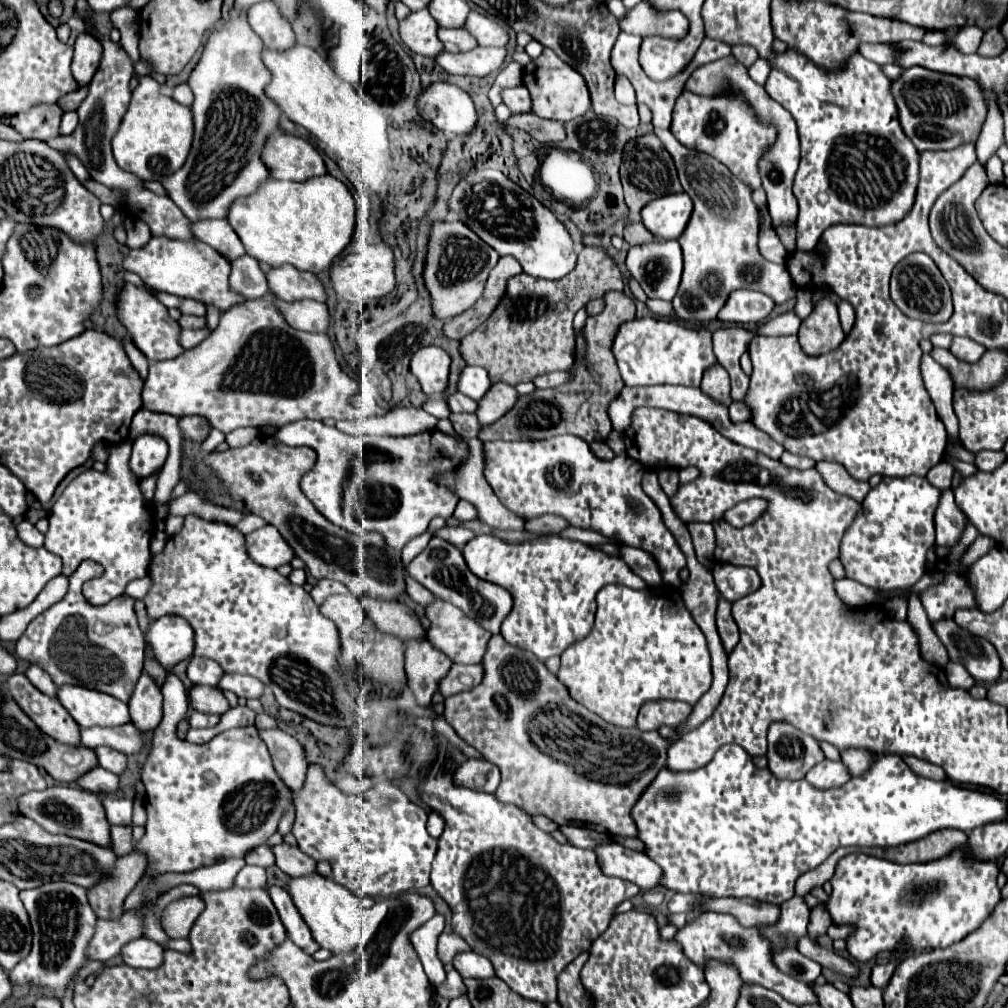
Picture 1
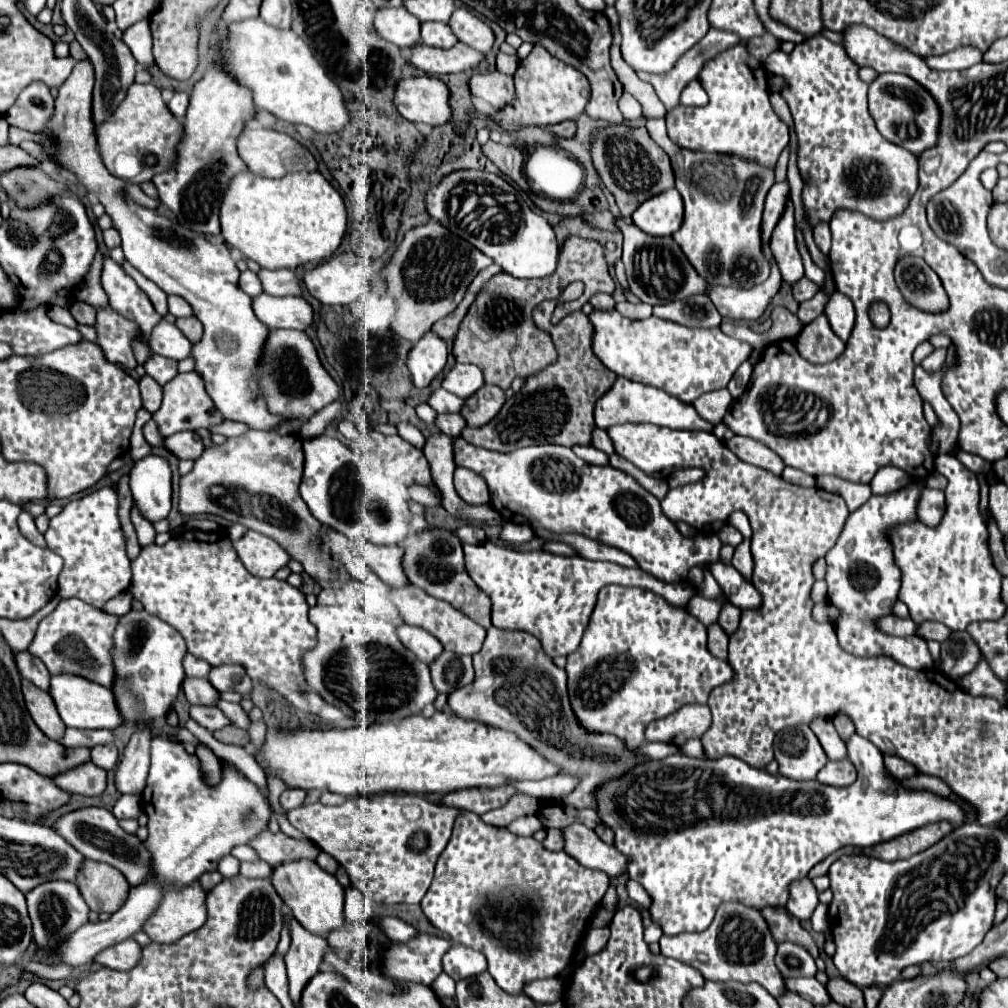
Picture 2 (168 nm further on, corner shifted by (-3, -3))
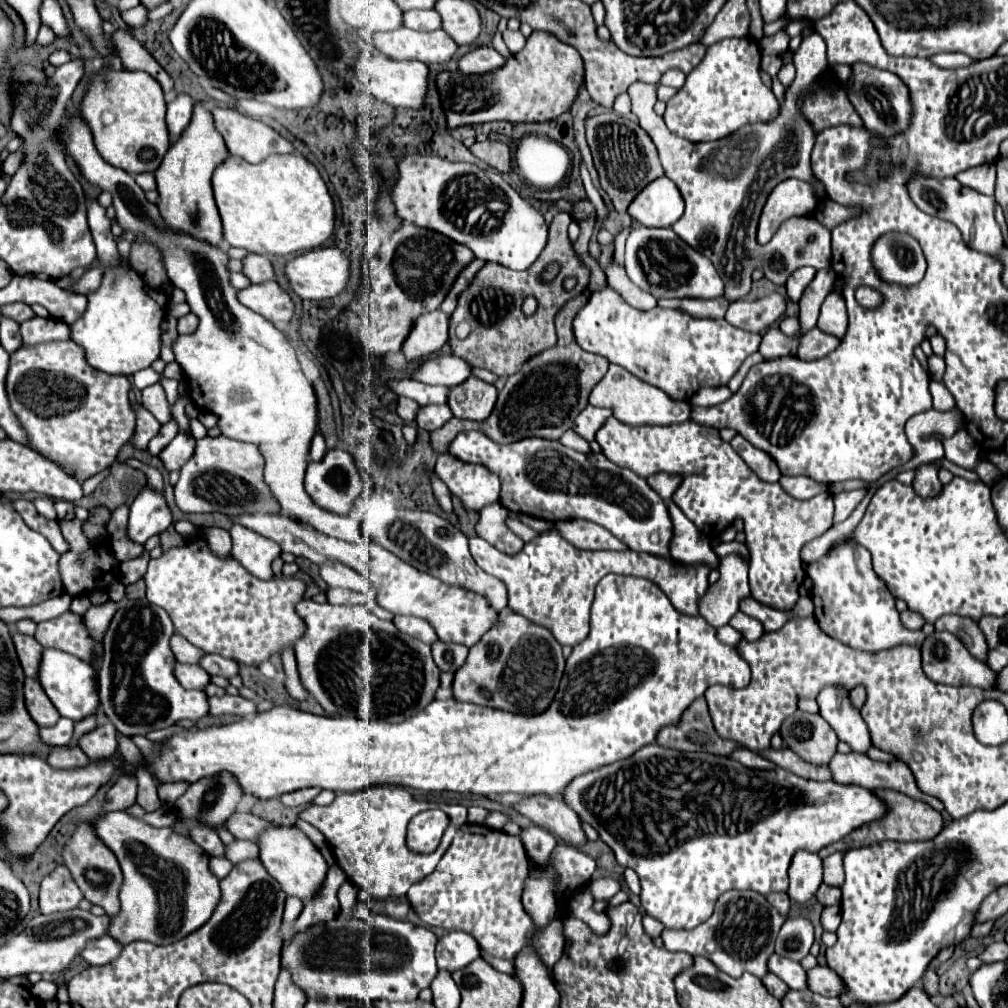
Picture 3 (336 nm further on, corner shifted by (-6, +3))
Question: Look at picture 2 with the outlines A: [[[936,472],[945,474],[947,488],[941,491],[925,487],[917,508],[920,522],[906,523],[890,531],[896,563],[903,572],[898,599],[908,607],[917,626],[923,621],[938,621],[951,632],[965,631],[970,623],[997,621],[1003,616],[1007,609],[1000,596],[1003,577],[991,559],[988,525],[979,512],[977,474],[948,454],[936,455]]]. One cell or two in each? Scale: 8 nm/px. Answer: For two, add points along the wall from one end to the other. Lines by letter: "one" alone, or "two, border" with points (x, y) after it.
A: two, border (944, 491), (945, 509), (941, 521), (934, 527), (920, 522)

